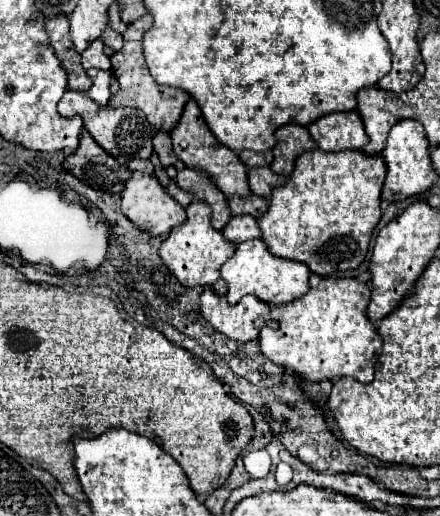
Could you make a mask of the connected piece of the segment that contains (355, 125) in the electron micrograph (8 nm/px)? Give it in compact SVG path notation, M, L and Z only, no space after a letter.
M355 110L325 114L309 124L307 130L317 146L327 152L361 150L369 142L363 122Z

